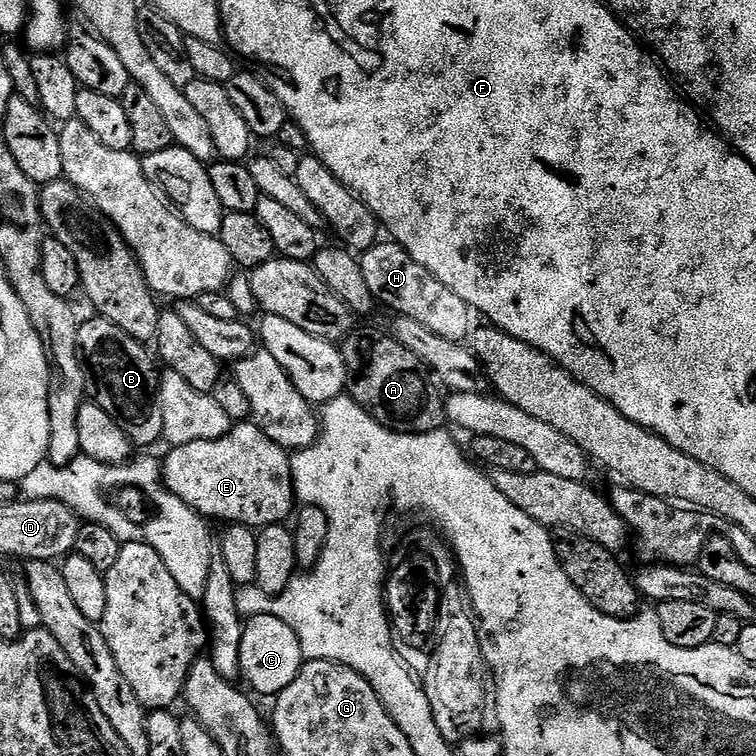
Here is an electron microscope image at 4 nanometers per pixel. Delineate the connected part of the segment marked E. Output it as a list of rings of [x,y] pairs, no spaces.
[[[236,422],[233,423],[232,429],[222,438],[217,440],[198,440],[196,442],[186,442],[185,444],[177,444],[171,449],[172,453],[162,460],[162,479],[166,487],[178,496],[186,504],[192,508],[200,516],[207,518],[212,522],[220,522],[216,520],[224,520],[228,524],[245,524],[247,528],[262,529],[271,524],[284,524],[285,521],[293,515],[294,507],[294,491],[292,485],[292,472],[290,456],[285,449],[280,448],[270,438],[266,438],[266,434],[255,422]]]

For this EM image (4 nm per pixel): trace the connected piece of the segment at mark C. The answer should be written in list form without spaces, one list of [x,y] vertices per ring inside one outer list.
[[[273,616],[251,617],[243,627],[240,658],[243,679],[248,679],[247,687],[253,693],[261,692],[264,696],[275,698],[282,690],[286,690],[286,686],[290,686],[290,682],[294,682],[294,678],[298,678],[306,663],[298,634],[294,634],[294,630],[290,630],[290,626],[282,622],[282,618]]]

